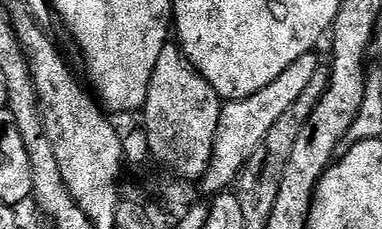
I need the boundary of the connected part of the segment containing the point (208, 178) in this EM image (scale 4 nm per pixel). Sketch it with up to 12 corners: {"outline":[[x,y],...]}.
{"outline":[[315,57],[218,120],[202,179],[209,196],[239,179],[316,78]]}

